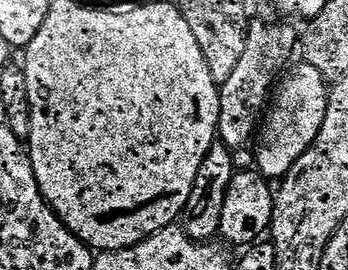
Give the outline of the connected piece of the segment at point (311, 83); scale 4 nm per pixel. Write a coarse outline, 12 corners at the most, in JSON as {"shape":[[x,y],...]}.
{"shape":[[314,63],[281,80],[256,167],[286,178],[316,141],[328,82]]}

